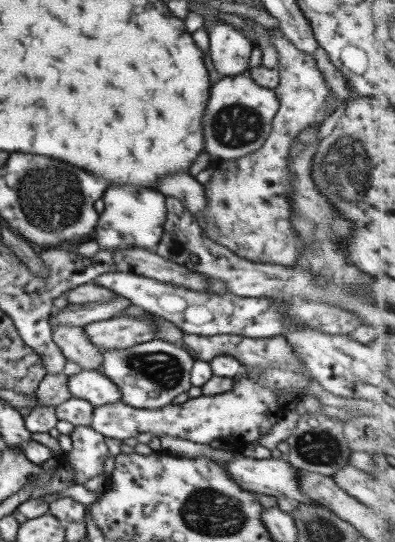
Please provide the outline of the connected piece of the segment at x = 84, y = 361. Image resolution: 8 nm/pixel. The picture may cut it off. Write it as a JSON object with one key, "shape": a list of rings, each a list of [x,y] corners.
{"shape":[[[53,324],[53,341],[59,346],[66,359],[78,363],[83,370],[99,371],[103,364],[102,351],[87,339],[81,326]]]}

